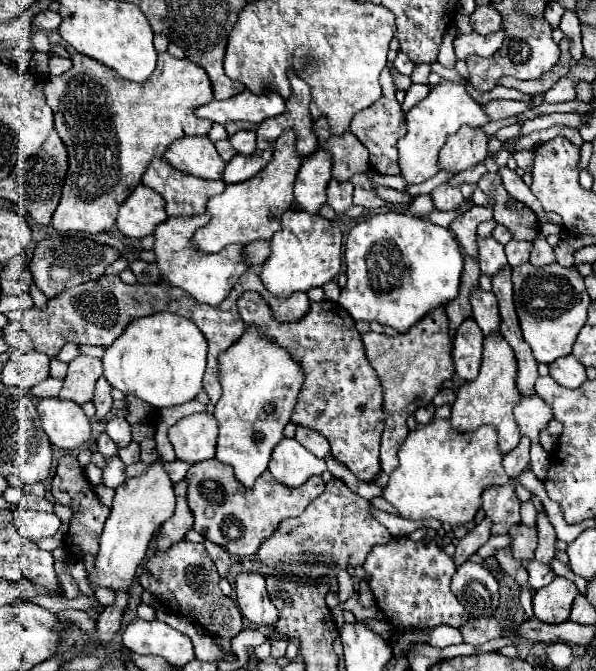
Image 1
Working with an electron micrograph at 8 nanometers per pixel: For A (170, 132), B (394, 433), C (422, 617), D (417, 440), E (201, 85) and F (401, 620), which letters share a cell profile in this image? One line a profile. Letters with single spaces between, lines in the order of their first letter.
A E
B
C F
D

